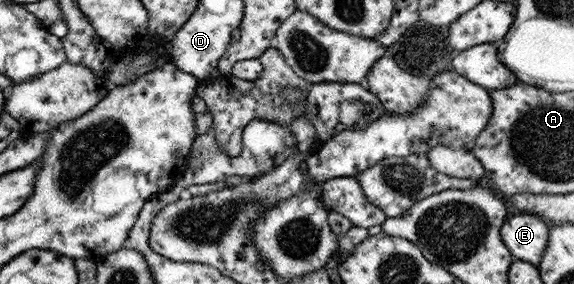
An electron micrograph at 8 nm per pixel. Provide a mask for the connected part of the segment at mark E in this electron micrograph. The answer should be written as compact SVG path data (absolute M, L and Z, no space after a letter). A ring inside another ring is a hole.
M511 214L500 226L500 240L511 256L536 266L547 247L548 226L534 214Z

